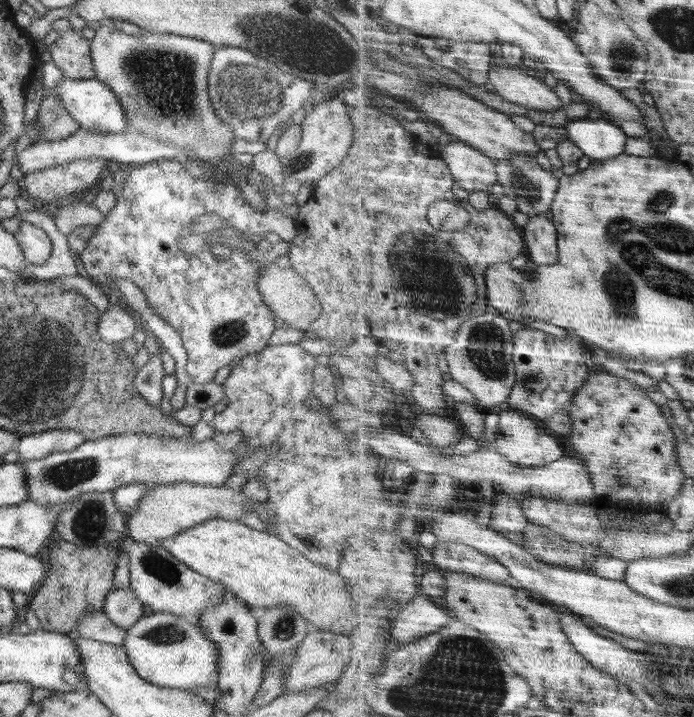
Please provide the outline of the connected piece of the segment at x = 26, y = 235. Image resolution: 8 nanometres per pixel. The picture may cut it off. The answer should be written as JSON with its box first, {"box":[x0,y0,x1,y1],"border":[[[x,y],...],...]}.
{"box":[13,221,51,265],"border":[[[24,221],[13,235],[20,248],[23,248],[24,258],[30,265],[44,264],[51,255],[51,240],[41,228]]]}

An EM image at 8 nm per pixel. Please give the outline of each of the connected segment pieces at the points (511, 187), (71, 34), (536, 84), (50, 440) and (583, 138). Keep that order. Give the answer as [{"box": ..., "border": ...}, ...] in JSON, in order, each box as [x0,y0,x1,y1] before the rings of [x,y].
[{"box":[498,156,561,217],"border":[[[515,156],[511,159],[498,159],[499,182],[505,188],[505,195],[518,201],[519,210],[531,217],[550,215],[554,201],[557,199],[561,178],[556,178],[551,171],[544,170],[535,156]]]},{"box":[48,27,94,79],"border":[[[67,27],[54,43],[48,46],[52,61],[69,79],[94,79],[89,40],[80,32]]]},{"box":[489,66,566,112],"border":[[[517,66],[491,67],[489,80],[496,92],[510,102],[536,110],[554,112],[566,108],[562,98],[552,87],[544,83],[534,73],[517,68]]]},{"box":[17,431,84,459],"border":[[[45,431],[20,438],[17,450],[22,459],[41,459],[53,452],[70,452],[84,441],[84,437],[74,431]]]},{"box":[566,117,629,160],"border":[[[609,117],[576,119],[566,125],[568,137],[592,160],[608,160],[626,153],[629,136]]]}]

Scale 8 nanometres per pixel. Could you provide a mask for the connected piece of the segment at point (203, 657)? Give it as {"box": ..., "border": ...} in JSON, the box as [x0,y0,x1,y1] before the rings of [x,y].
{"box":[122,612,219,690],"border":[[[166,612],[142,615],[129,629],[125,629],[122,647],[130,664],[140,678],[160,687],[180,690],[214,688],[218,684],[219,654],[217,646],[192,619]]]}

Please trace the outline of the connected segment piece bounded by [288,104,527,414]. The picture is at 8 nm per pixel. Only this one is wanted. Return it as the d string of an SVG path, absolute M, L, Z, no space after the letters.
M379 104L373 107L354 107L349 109L349 117L353 124L351 149L340 161L337 166L338 170L332 169L315 183L309 199L299 208L298 218L293 220L297 228L297 235L290 240L292 245L290 245L288 258L291 268L306 280L306 283L314 291L316 299L320 301L320 307L322 307L322 314L318 316L317 320L314 320L310 332L318 338L326 340L373 340L379 343L388 338L388 344L394 344L394 350L396 350L396 346L404 346L406 353L402 355L405 356L405 365L416 379L415 387L409 399L420 405L422 409L426 409L428 413L440 414L440 412L443 412L445 414L444 410L452 410L453 401L445 391L446 378L444 378L444 372L440 370L440 354L445 354L446 350L455 343L458 331L462 329L466 322L473 320L476 316L480 317L482 314L486 314L486 310L491 310L487 285L489 268L500 263L510 263L512 260L516 260L518 256L524 254L524 248L527 246L524 231L523 228L514 222L513 217L509 213L490 207L484 210L477 210L468 202L468 199L465 199L462 204L467 207L473 217L469 227L464 232L446 233L436 228L429 221L430 207L434 203L443 200L461 203L456 198L456 194L452 192L457 182L449 164L442 156L437 157L432 154L428 143L420 141L414 133L406 130L404 121L391 107Z

